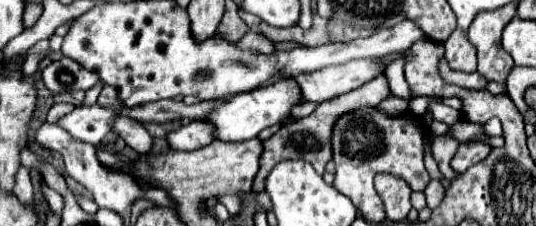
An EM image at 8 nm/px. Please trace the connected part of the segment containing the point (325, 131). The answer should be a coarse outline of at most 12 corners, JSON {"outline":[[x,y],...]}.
{"outline":[[378,75],[282,125],[264,141],[254,193],[276,163],[304,159],[322,175],[332,159],[332,127],[356,107],[390,97]]}

